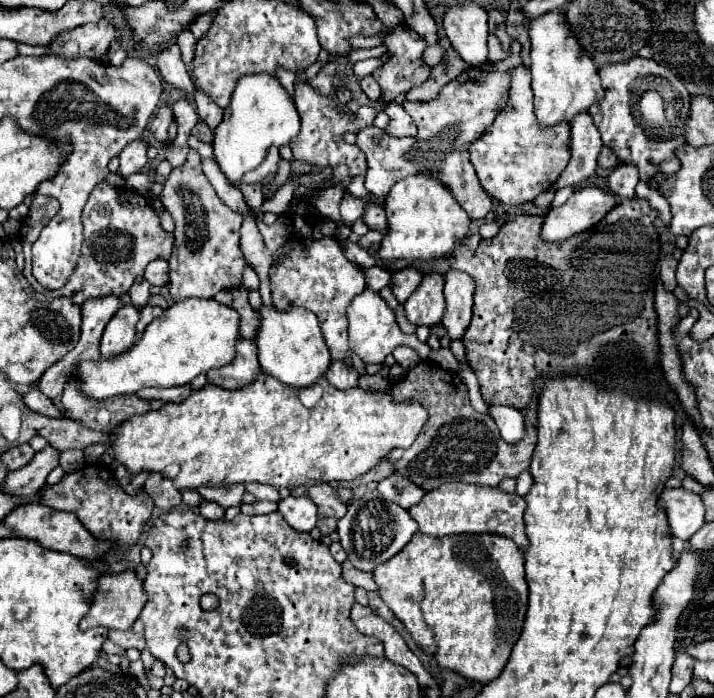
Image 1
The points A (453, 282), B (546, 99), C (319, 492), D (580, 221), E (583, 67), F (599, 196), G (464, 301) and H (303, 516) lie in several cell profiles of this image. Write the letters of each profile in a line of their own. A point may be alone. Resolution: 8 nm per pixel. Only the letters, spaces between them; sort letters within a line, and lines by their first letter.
A G
B E
C
D F
H

